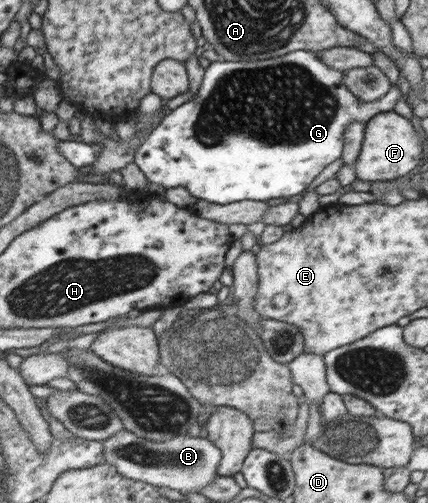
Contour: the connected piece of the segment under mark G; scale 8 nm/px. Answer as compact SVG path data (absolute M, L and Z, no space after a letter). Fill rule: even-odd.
M292 51L283 56L275 58L256 60L256 61L233 61L218 59L212 62L205 69L202 84L197 94L187 103L176 107L173 112L168 113L160 122L160 125L154 129L143 142L142 147L136 151L135 162L141 168L142 173L146 176L147 183L160 184L167 189L172 187L186 187L198 200L202 199L209 203L230 204L239 201L268 201L268 199L278 199L278 197L292 197L298 195L302 191L308 189L308 185L314 181L317 175L336 159L342 157L345 127L352 121L367 122L372 117L380 113L386 113L394 110L394 107L400 98L403 97L402 91L395 86L391 86L388 93L373 102L359 103L350 90L348 90L342 82L343 72L335 71L322 63L322 59L318 59L318 53L314 51Z

